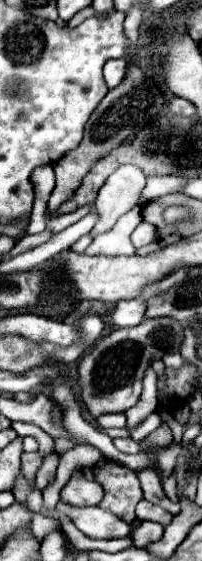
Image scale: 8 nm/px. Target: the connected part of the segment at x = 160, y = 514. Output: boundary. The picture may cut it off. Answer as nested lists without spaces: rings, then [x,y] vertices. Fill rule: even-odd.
[[[141,500],[139,504],[137,504],[137,518],[139,520],[157,520],[157,522],[161,522],[163,526],[167,526],[169,522],[171,522],[171,514],[167,512],[167,510],[163,510],[161,506],[151,506],[147,500]]]

